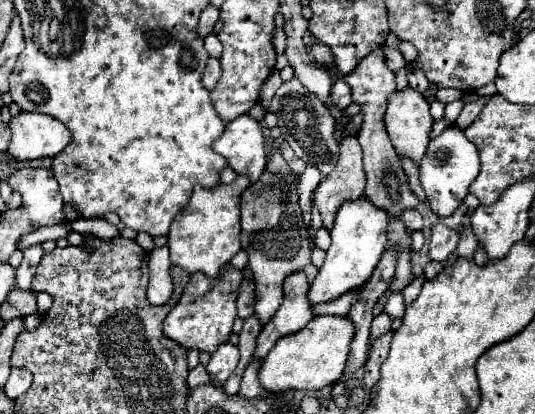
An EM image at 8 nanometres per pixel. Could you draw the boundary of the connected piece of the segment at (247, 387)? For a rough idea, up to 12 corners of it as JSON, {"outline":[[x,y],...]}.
{"outline":[[250,364],[242,376],[240,396],[256,398],[268,392],[258,382],[260,364]]}

